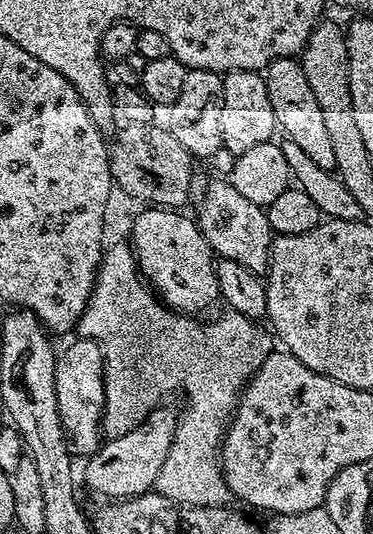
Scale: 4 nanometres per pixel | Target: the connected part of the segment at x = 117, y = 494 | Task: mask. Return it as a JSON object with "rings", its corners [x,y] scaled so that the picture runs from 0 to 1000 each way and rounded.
{"rings":[[[426,758],[365,803],[314,818],[295,818],[265,835],[249,852],[228,861],[231,904],[263,927],[287,936],[324,938],[389,927],[421,906],[429,878],[440,878],[440,856],[461,841],[472,803],[483,790],[480,772],[448,758]]]}

